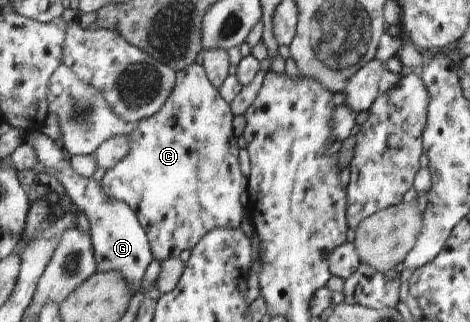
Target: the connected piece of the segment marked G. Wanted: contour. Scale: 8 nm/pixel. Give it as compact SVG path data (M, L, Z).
M41 132L25 135L27 145L34 148L38 161L50 174L60 182L68 197L78 210L82 211L90 223L90 238L94 247L95 262L98 264L98 272L107 272L109 269L120 272L126 280L140 284L146 268L154 260L154 254L148 243L148 236L140 225L136 214L124 202L112 200L104 194L100 182L104 178L107 169L99 168L91 178L80 176L72 168L70 160L63 157L63 147L59 142L51 140Z

